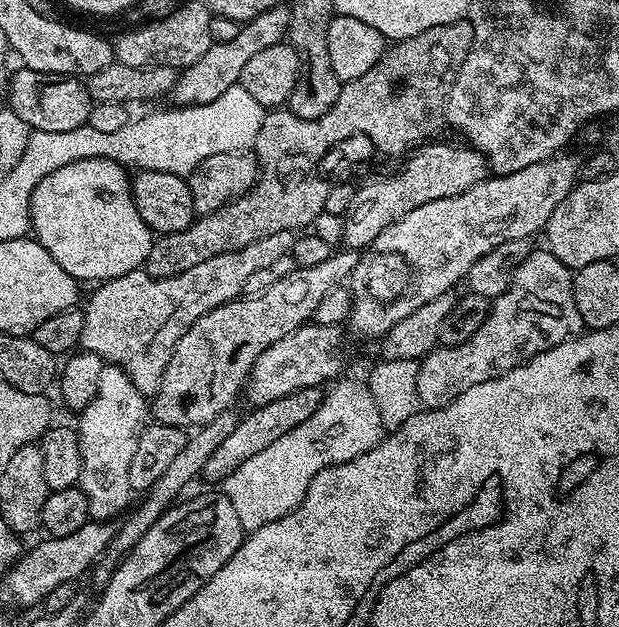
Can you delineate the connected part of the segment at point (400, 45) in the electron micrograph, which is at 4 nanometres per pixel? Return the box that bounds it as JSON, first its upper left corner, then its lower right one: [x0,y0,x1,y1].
[146,18,474,276]

